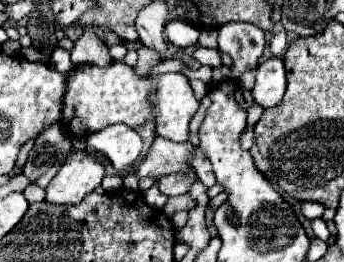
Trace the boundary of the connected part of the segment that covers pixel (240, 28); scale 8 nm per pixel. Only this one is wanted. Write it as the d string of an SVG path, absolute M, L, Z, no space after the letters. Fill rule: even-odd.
M224 23L218 27L218 49L234 59L232 79L238 79L244 71L258 65L258 59L266 47L264 31L252 23Z

